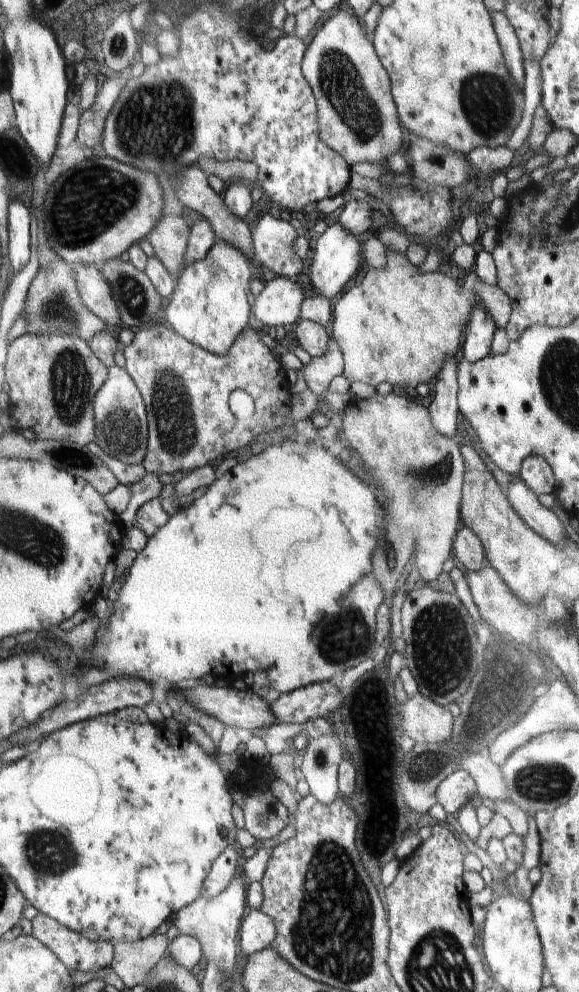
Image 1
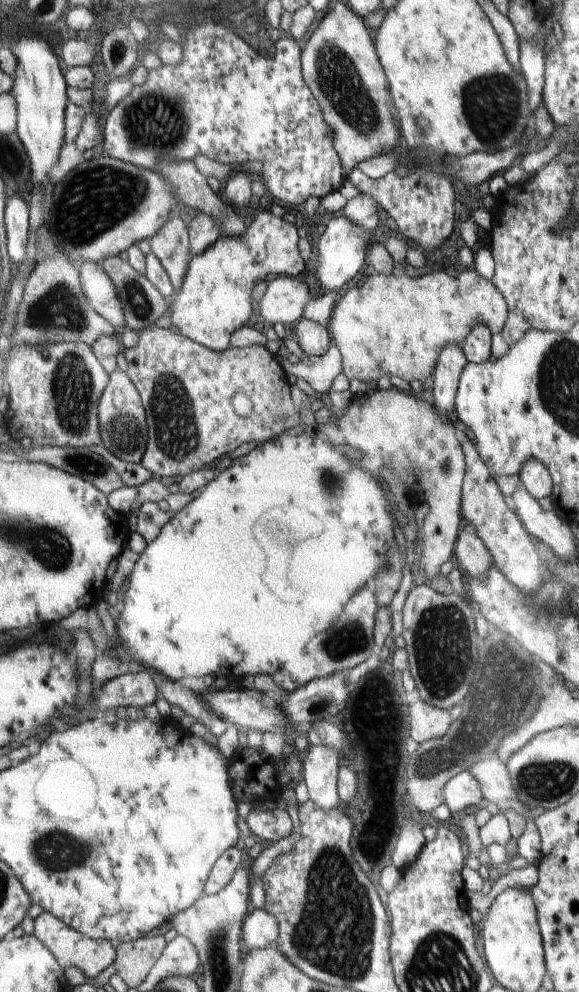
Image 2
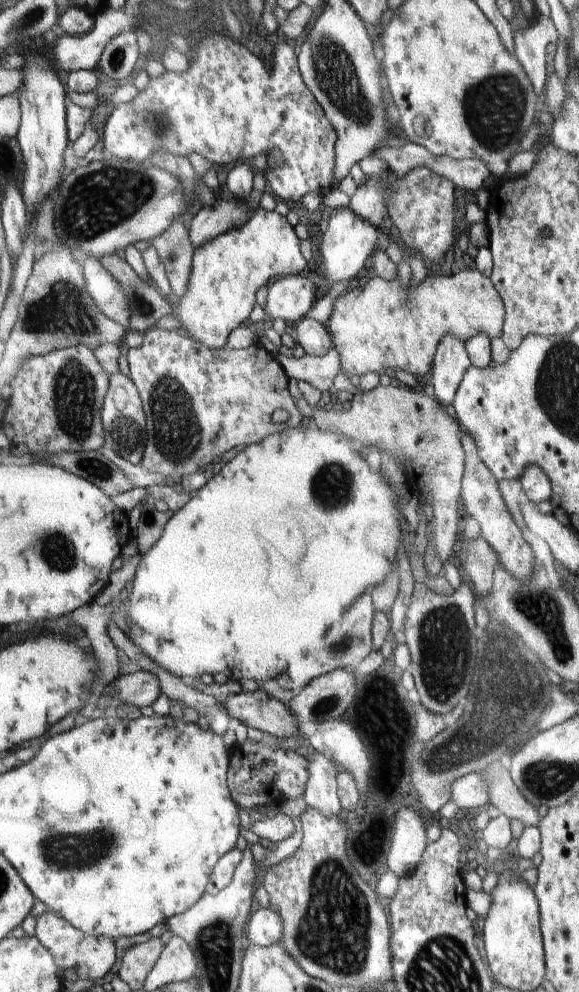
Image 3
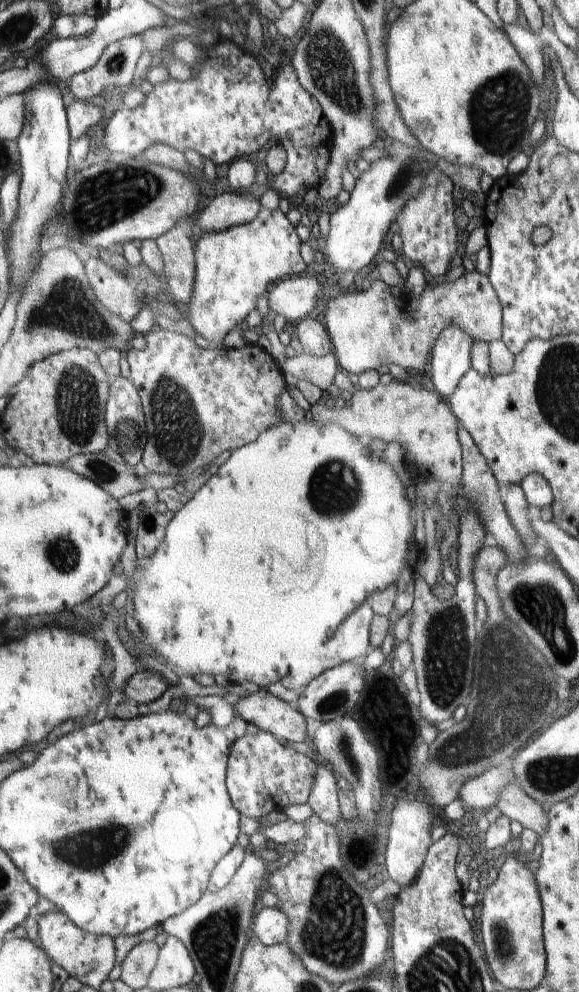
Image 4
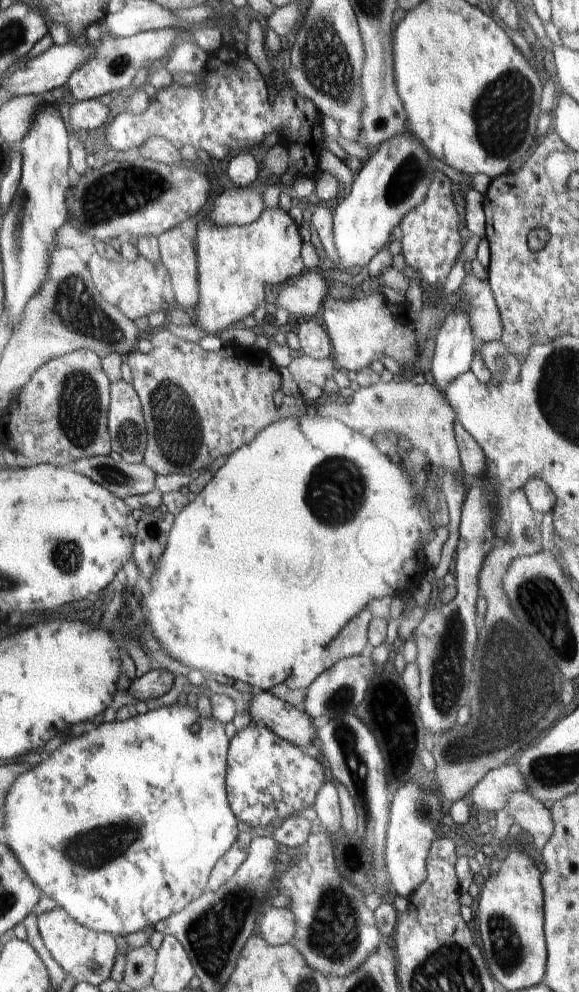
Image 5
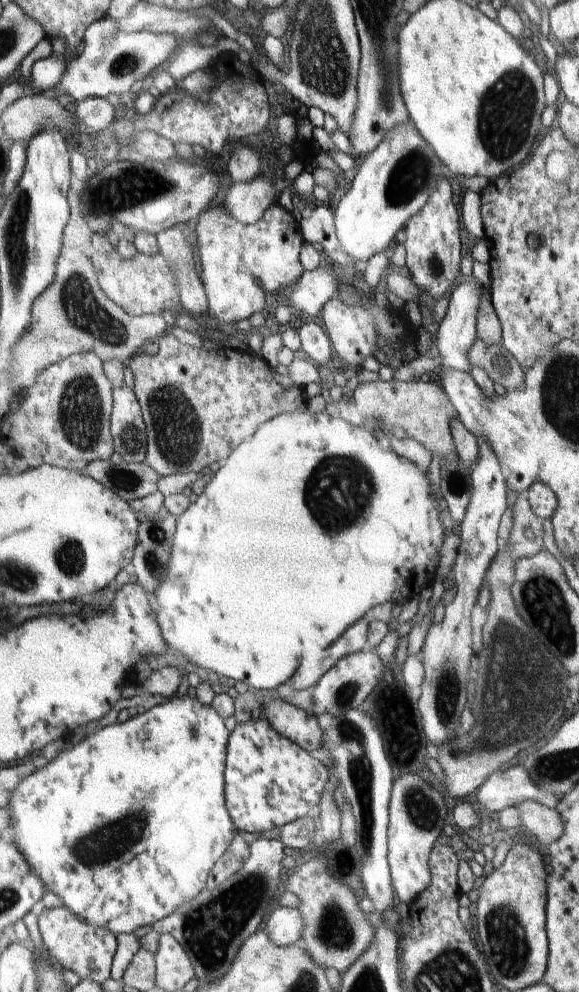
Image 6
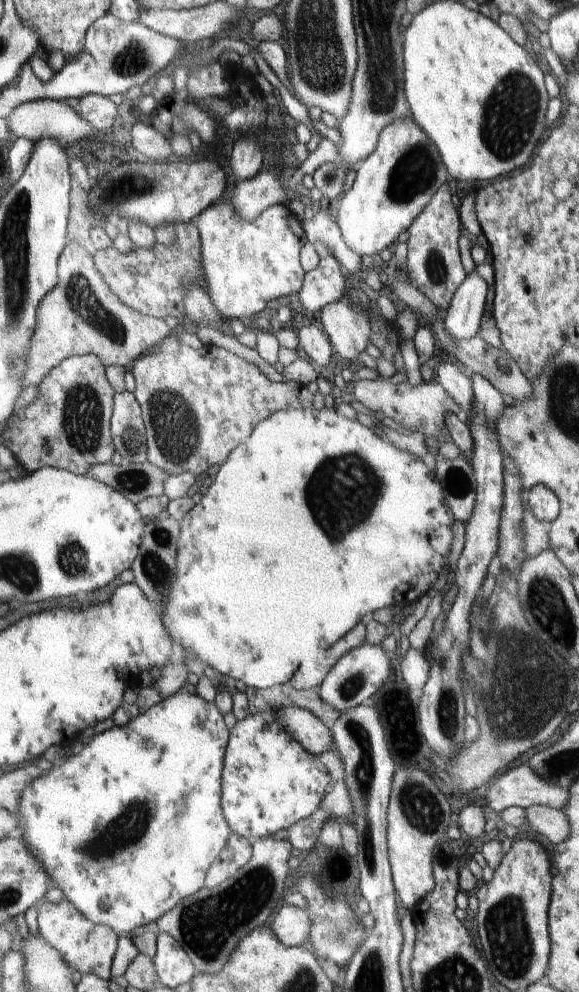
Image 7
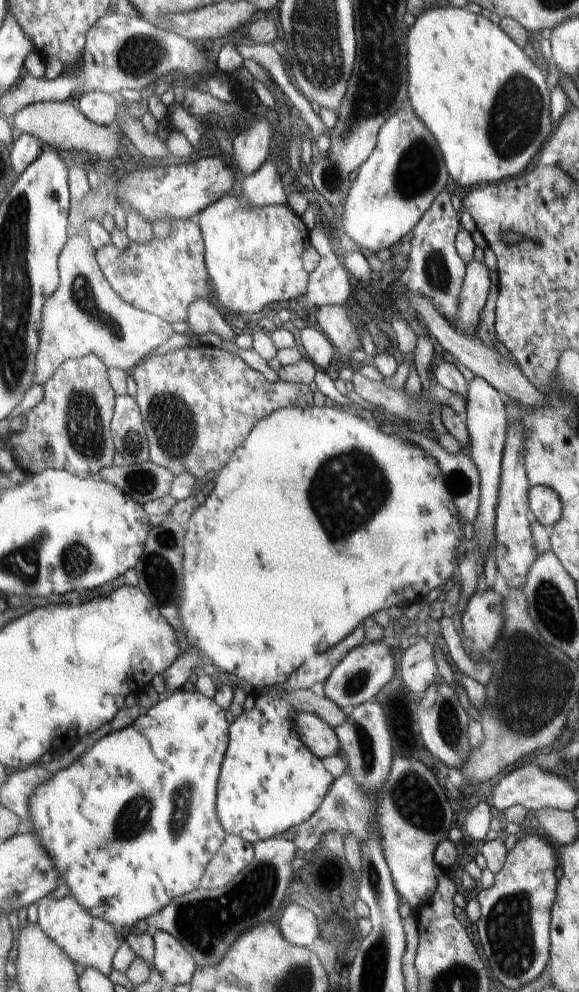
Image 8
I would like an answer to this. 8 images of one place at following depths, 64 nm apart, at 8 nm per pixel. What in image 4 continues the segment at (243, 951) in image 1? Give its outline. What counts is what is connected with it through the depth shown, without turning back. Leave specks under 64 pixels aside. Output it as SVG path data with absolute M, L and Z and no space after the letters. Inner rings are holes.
M265 906L254 916L250 933L262 944L272 946L286 942L288 927L289 920L284 911Z

